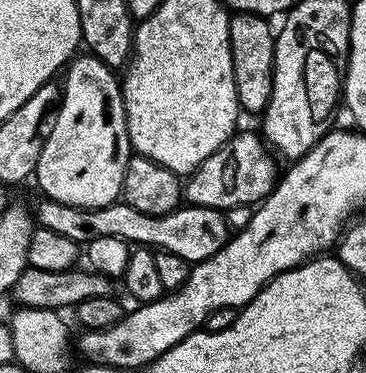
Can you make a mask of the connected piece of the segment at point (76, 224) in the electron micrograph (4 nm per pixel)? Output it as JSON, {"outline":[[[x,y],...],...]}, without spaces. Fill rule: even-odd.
{"outline":[[[49,199],[36,208],[37,224],[45,231],[58,233],[75,243],[87,245],[102,237],[118,237],[129,245],[153,249],[162,249],[186,262],[188,265],[204,263],[214,257],[232,239],[232,230],[227,216],[218,210],[194,207],[181,207],[161,218],[138,212],[132,206],[119,203],[100,210],[80,210],[77,207],[64,206]]]}

